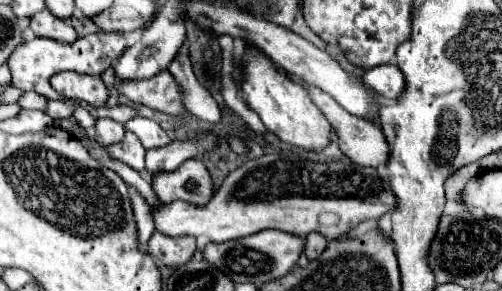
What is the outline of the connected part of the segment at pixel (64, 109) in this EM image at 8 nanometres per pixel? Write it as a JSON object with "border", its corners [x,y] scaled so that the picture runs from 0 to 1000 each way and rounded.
{"border":[[[96,347],[88,388],[92,388],[100,409],[139,402],[139,395],[143,395],[143,354],[147,354],[147,347],[131,347],[131,354],[120,354],[120,347]]]}

